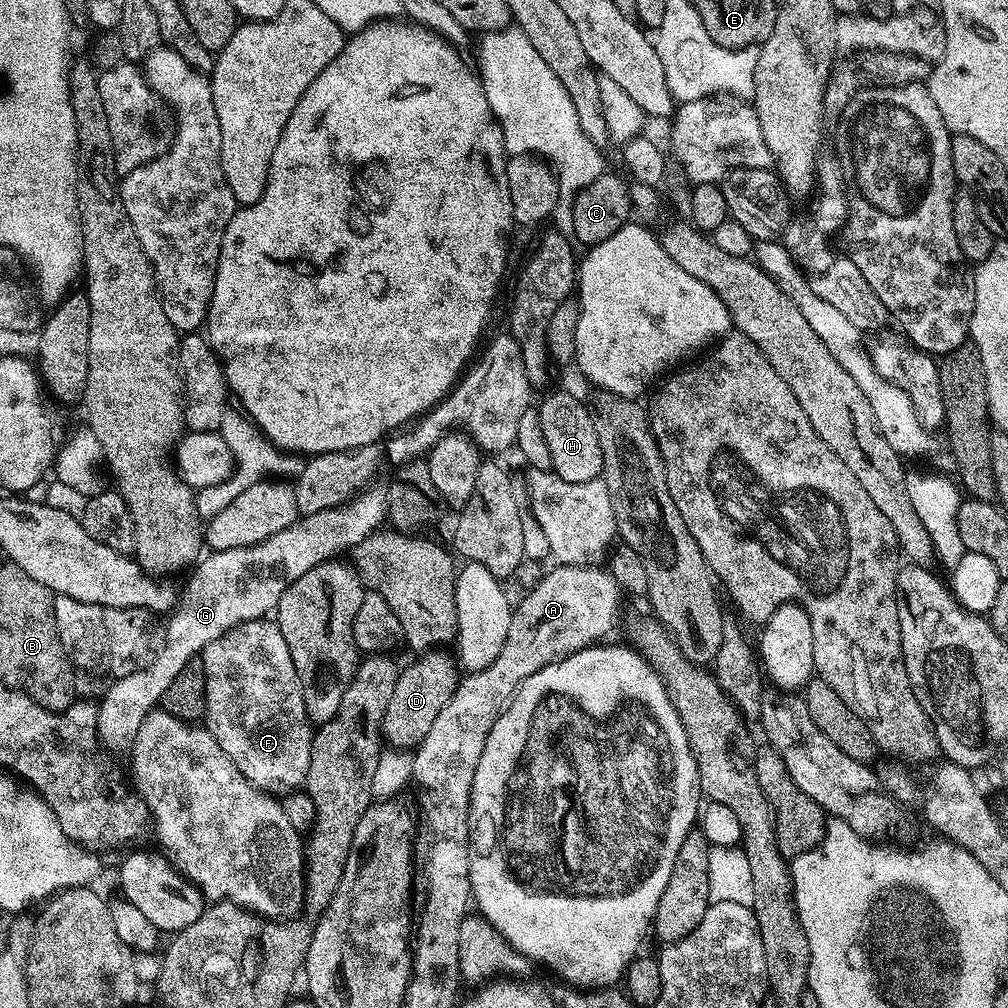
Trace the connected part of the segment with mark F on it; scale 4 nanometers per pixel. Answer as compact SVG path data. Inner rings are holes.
M255 623L241 624L238 630L226 633L211 646L212 661L209 659L204 666L208 695L206 727L218 746L226 750L234 766L238 766L238 770L254 787L269 794L288 794L305 787L310 770L314 725L306 714L306 702L302 698L298 670L294 670L286 638L282 638L279 628L272 626L269 627L268 636L262 637L259 644L255 636L256 628ZM252 660L260 663L260 672L256 672Z

